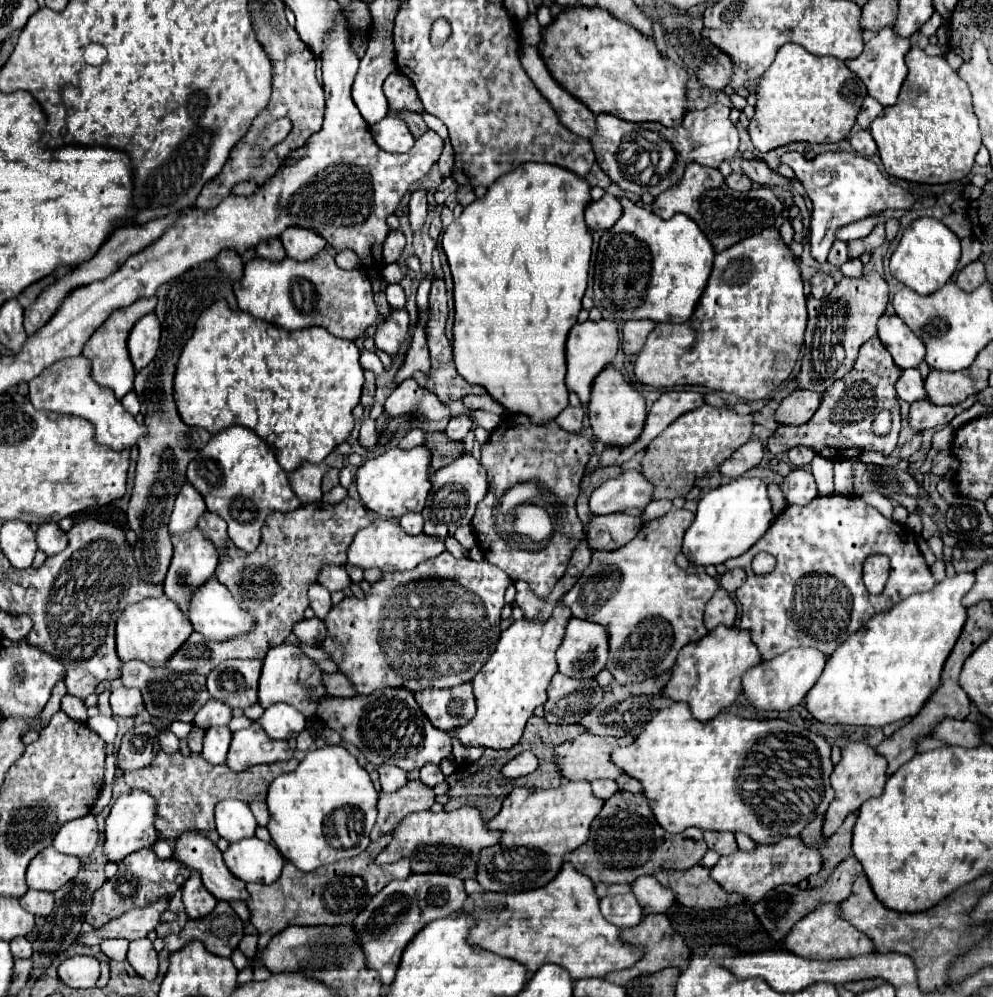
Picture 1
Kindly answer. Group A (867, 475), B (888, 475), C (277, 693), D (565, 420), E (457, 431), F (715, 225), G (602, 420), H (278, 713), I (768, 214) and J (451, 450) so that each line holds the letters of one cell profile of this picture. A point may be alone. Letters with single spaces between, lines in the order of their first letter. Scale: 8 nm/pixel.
A B
C
D
E
F I
G
H
J

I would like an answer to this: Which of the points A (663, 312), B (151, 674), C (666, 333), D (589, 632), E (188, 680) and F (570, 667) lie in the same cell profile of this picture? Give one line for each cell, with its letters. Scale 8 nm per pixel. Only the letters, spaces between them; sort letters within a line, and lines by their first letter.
A
B E
C
D F

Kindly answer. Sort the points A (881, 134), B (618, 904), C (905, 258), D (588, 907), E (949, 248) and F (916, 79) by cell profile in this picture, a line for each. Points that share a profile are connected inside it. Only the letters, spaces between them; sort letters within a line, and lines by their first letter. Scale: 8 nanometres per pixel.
A F
B
C E
D

